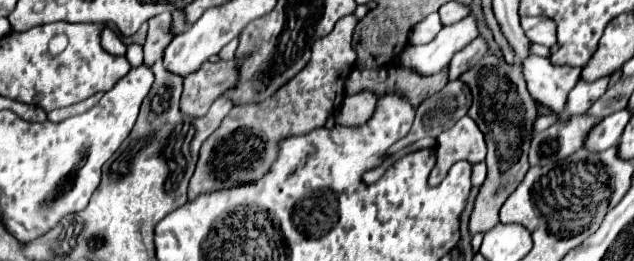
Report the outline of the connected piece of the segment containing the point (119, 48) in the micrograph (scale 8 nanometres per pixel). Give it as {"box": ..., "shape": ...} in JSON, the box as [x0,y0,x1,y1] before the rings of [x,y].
{"box":[100,25,126,55],"shape":[[[108,25],[102,27],[100,37],[102,37],[104,49],[106,49],[108,53],[114,53],[114,55],[124,55],[124,53],[126,53],[126,45],[120,41],[120,37],[118,37]]]}

